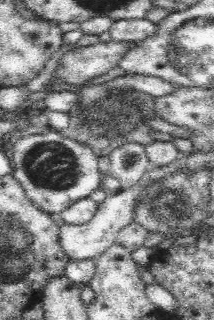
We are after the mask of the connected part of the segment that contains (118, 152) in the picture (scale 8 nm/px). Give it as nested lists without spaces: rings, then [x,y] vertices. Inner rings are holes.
[[[131,142],[110,152],[106,175],[116,178],[120,182],[121,190],[128,190],[134,184],[138,184],[150,168],[145,146]]]

